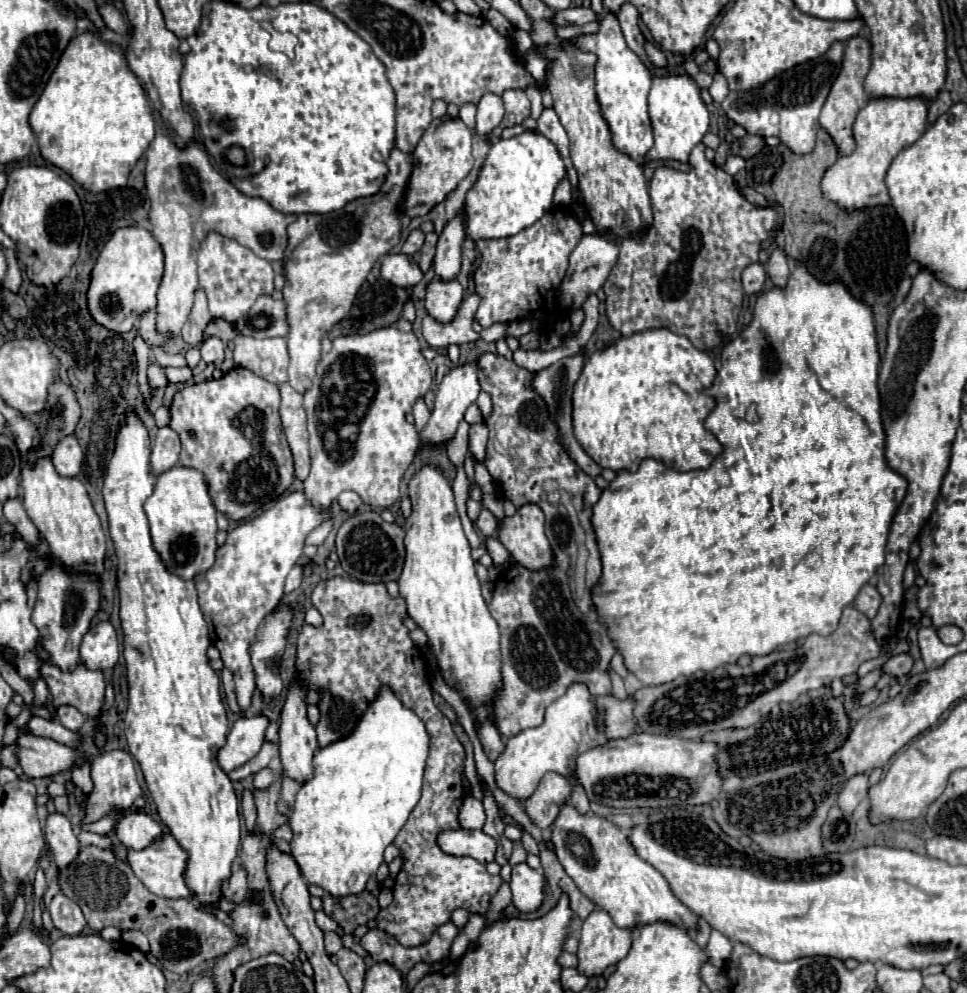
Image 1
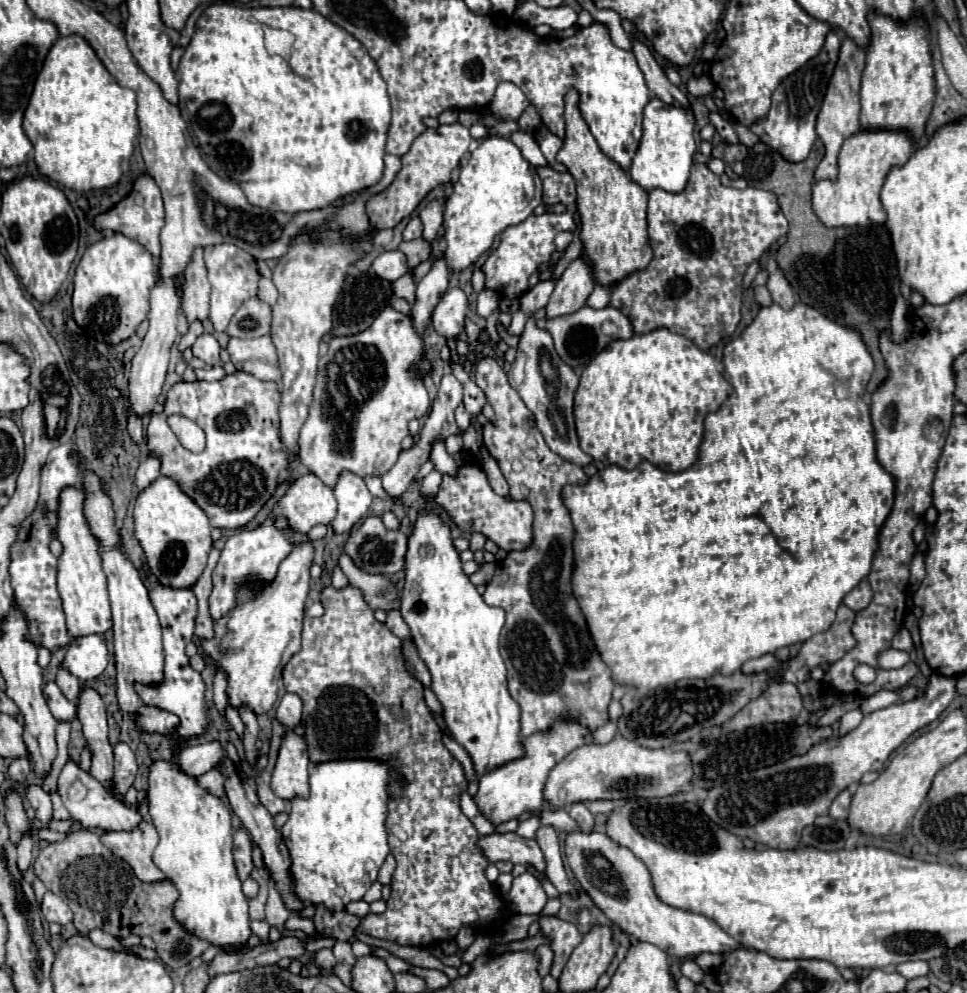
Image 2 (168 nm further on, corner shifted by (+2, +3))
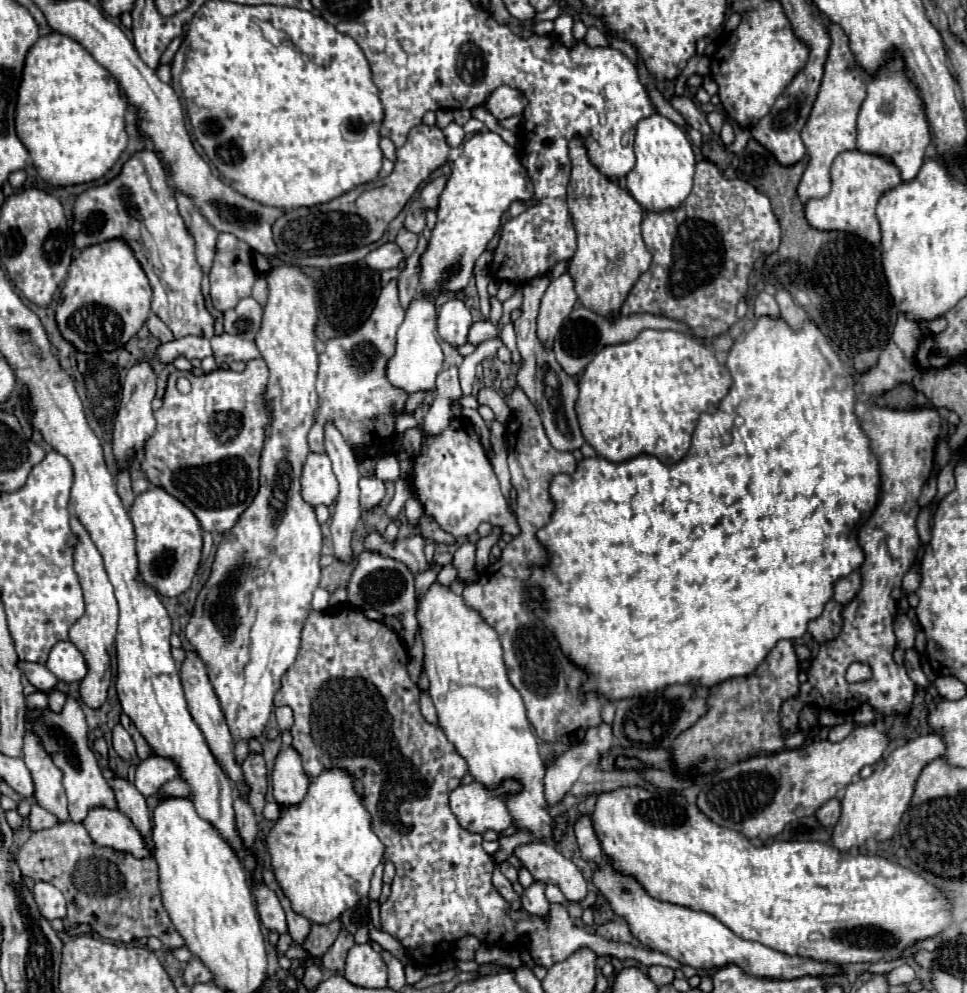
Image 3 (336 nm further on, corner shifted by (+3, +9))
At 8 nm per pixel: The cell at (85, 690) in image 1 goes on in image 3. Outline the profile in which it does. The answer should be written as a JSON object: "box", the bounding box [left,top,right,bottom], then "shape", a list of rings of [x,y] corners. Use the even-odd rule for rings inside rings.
{"box":[101,768,153,848],"shape":[[[103,768],[101,772],[103,772],[107,784],[115,792],[115,798],[117,798],[117,804],[119,804],[119,812],[123,812],[125,816],[129,816],[133,820],[133,824],[145,836],[147,846],[153,848],[153,842],[151,842],[151,820],[149,820],[149,810],[145,806],[143,794],[129,780],[119,778],[111,768]]]}

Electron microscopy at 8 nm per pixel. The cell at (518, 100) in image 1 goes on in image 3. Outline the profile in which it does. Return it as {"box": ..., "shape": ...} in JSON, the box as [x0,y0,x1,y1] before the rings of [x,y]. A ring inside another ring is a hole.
{"box":[485,86,527,120],"shape":[[[499,86],[499,88],[489,96],[489,100],[485,102],[487,110],[489,110],[495,118],[499,118],[499,120],[509,118],[509,116],[515,116],[515,114],[521,114],[521,112],[525,110],[525,104],[527,104],[525,96],[523,96],[519,90],[509,88],[509,86]]]}

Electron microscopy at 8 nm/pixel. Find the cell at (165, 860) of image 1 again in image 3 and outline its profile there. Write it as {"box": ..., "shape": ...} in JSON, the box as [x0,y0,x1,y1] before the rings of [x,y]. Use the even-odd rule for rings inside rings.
{"box":[83,808,151,860],"shape":[[[95,808],[85,818],[83,826],[97,846],[109,846],[119,852],[129,852],[139,860],[151,856],[151,850],[145,848],[145,836],[141,836],[133,822],[119,810]]]}

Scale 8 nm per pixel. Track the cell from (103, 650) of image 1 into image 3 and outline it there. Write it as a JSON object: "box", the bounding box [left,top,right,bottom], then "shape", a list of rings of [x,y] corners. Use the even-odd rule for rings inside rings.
{"box":[47,640,87,682],"shape":[[[63,640],[53,646],[47,668],[63,682],[77,682],[87,674],[87,662],[81,650],[71,640]]]}

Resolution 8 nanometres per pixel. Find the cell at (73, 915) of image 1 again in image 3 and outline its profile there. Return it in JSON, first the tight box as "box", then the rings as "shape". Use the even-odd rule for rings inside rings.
{"box":[33,882,67,920],"shape":[[[37,882],[35,888],[33,888],[33,896],[35,896],[35,902],[37,902],[41,914],[47,920],[65,918],[65,914],[67,914],[67,902],[65,902],[63,894],[53,884]]]}

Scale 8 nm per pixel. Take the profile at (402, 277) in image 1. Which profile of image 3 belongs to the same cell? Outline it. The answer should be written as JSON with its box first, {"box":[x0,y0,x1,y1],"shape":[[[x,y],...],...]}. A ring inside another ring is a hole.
{"box":[367,242,405,272],"shape":[[[387,242],[367,254],[367,266],[377,272],[397,268],[401,264],[401,260],[405,260],[405,256],[395,242]]]}

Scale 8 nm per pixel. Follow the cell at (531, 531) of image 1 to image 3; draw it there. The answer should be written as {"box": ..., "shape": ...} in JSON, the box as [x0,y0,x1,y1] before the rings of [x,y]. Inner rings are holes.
{"box":[411,418,521,538],"shape":[[[453,418],[449,428],[437,438],[425,436],[423,450],[415,458],[415,480],[411,478],[411,486],[413,484],[425,512],[455,538],[475,534],[481,522],[491,522],[509,536],[517,536],[521,532],[517,518],[499,488],[493,466],[473,430],[471,420],[467,418]]]}

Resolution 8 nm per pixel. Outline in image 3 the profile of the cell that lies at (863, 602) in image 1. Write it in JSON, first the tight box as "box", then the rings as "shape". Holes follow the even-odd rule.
{"box":[833,572,861,604],"shape":[[[851,572],[849,576],[845,576],[839,582],[835,582],[835,596],[833,598],[839,604],[849,604],[857,596],[859,588],[861,588],[861,574]]]}

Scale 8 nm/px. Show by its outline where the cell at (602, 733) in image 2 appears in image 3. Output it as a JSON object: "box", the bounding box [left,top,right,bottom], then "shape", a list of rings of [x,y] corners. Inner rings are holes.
{"box":[545,724,613,806],"shape":[[[599,724],[597,728],[589,728],[585,738],[571,746],[563,756],[559,756],[553,764],[547,766],[545,774],[545,800],[547,806],[557,804],[577,782],[583,766],[595,762],[611,748],[613,732],[609,724]]]}

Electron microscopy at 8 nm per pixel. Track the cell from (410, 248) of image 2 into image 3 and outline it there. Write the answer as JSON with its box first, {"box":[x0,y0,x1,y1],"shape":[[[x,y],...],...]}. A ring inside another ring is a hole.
{"box":[395,228,417,256],"shape":[[[401,228],[401,230],[399,230],[399,234],[397,234],[397,240],[395,240],[395,242],[399,244],[399,248],[403,250],[403,254],[405,254],[405,256],[411,256],[411,254],[413,254],[413,250],[415,250],[415,246],[417,246],[417,236],[415,236],[413,232],[409,232],[409,230]]]}

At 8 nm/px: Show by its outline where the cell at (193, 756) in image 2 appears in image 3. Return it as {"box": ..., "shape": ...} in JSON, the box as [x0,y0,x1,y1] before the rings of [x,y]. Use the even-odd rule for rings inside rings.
{"box":[135,754,179,796],"shape":[[[153,754],[137,766],[137,770],[135,770],[135,788],[143,796],[153,796],[153,794],[159,792],[159,788],[165,782],[169,782],[177,776],[179,776],[179,766],[177,766],[175,760]]]}

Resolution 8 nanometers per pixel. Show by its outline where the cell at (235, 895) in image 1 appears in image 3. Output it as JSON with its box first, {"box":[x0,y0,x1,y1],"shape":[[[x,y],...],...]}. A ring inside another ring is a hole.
{"box":[235,796,257,848],"shape":[[[235,796],[235,822],[237,822],[237,832],[243,840],[243,848],[251,848],[257,836],[257,816],[249,802],[241,796]]]}

